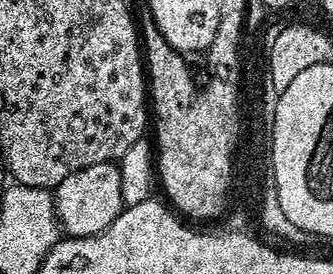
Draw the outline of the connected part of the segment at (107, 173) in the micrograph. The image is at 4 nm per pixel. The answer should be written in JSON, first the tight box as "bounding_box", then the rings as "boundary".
{"bounding_box":[52,161,124,237],"boundary":[[[112,161],[96,163],[68,175],[68,179],[54,186],[52,194],[58,224],[71,237],[91,237],[104,231],[124,208],[121,171]]]}

